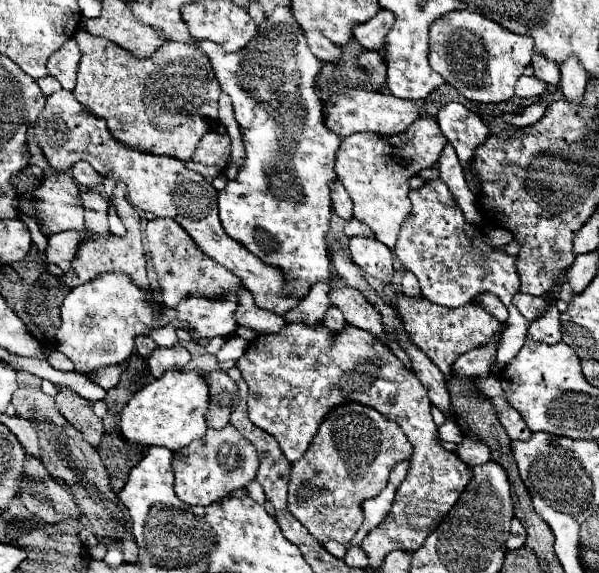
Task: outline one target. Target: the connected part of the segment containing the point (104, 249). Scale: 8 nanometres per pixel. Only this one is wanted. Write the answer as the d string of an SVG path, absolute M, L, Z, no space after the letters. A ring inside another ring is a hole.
M117 183L111 203L117 207L117 215L123 221L127 233L123 237L117 237L113 233L91 235L91 239L85 239L83 243L79 243L79 251L75 253L75 259L71 261L71 269L59 277L61 287L73 289L75 285L85 285L87 281L95 279L99 273L105 273L105 271L123 271L129 277L135 277L137 283L143 283L143 287L149 287L147 269L145 269L145 251L143 251L141 229L139 229L141 217L139 217L139 211L125 199L125 183Z

